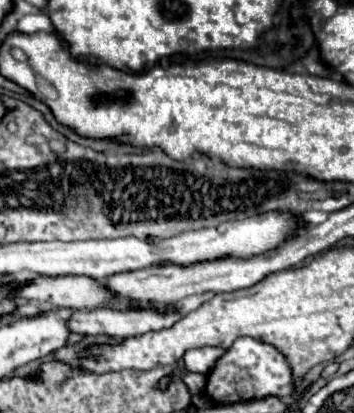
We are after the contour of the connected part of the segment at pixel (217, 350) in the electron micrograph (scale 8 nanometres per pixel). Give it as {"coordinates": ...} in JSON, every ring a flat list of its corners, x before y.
{"coordinates":[[199,347,189,349,185,353,185,367,193,373,209,373,209,369,215,365,215,359,223,355,221,347]]}

